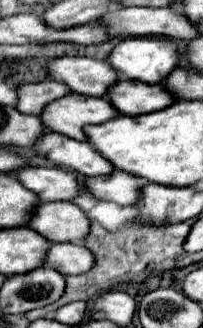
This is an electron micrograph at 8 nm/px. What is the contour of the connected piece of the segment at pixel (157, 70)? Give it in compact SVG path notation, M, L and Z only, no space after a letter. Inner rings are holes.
M136 37L136 39L120 41L112 49L108 59L110 59L110 65L120 71L122 77L154 85L154 83L164 83L166 75L170 75L170 71L174 71L174 67L178 67L180 53L178 53L178 47L170 39L164 39L164 37Z

